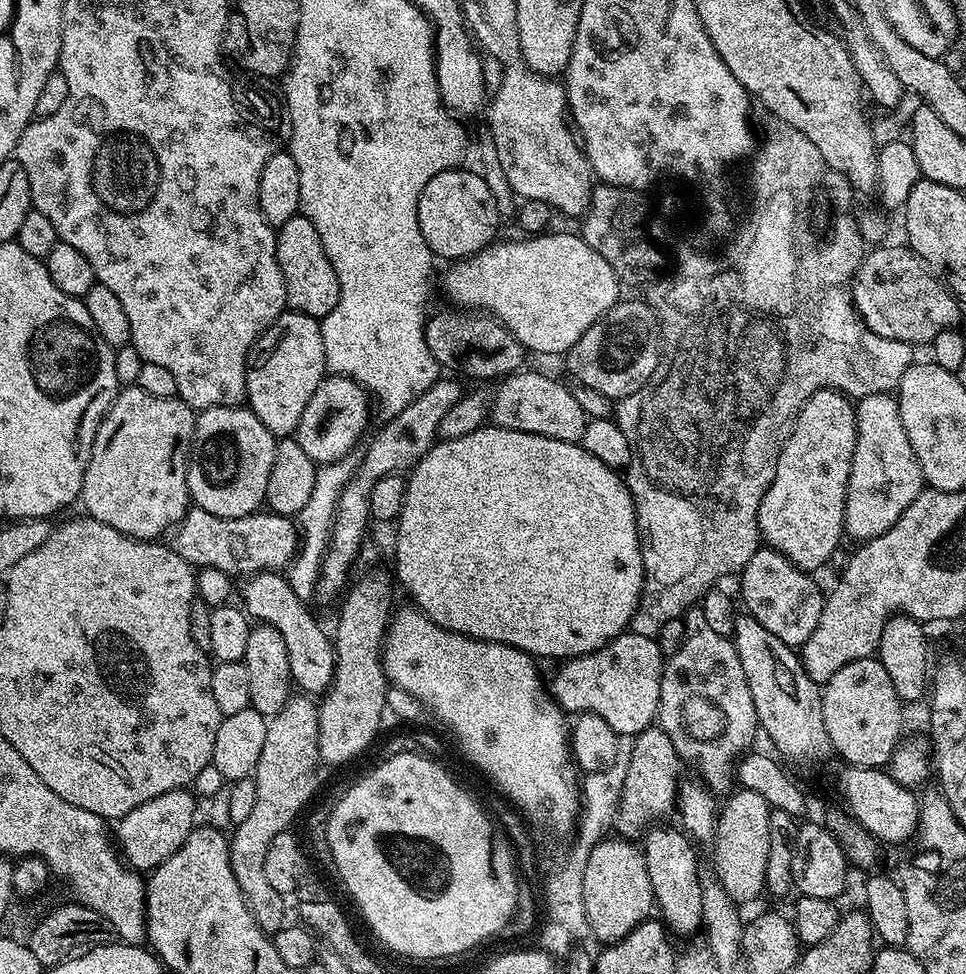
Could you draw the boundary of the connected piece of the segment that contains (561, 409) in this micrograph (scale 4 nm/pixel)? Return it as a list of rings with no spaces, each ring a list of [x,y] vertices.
[[[521,370],[503,377],[492,397],[490,420],[495,427],[518,430],[526,434],[538,434],[562,442],[575,444],[580,441],[586,430],[589,418],[584,415],[577,399],[567,383],[559,384],[540,372]]]

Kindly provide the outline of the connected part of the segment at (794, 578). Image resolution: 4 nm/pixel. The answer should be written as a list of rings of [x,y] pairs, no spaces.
[[[762,546],[746,562],[746,566],[738,573],[740,580],[740,596],[744,599],[747,615],[753,616],[774,638],[782,638],[782,642],[793,646],[803,646],[806,638],[814,634],[814,626],[818,626],[818,618],[822,618],[822,606],[825,593],[820,592],[813,577],[803,568],[794,566],[781,552]]]

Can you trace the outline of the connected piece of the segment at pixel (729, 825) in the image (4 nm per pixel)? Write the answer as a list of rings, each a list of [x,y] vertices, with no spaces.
[[[741,788],[733,791],[726,799],[728,800],[725,806],[723,803],[717,813],[716,832],[712,839],[712,869],[732,900],[743,904],[765,891],[772,807],[768,800],[756,791]]]

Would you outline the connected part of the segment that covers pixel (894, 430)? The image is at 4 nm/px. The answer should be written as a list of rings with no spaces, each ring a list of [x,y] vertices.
[[[879,392],[878,394],[870,394],[869,396],[861,396],[855,401],[856,410],[856,445],[854,446],[854,458],[850,466],[850,482],[846,490],[846,506],[844,507],[844,530],[849,537],[853,536],[856,542],[865,540],[873,540],[882,534],[886,534],[890,530],[890,526],[894,526],[894,522],[898,522],[898,518],[902,518],[902,514],[906,510],[906,506],[910,506],[910,502],[914,502],[914,498],[918,498],[918,494],[923,492],[926,487],[926,481],[918,458],[914,454],[914,450],[910,446],[910,438],[906,438],[906,426],[902,426],[902,414],[900,413],[900,402],[895,395]]]

